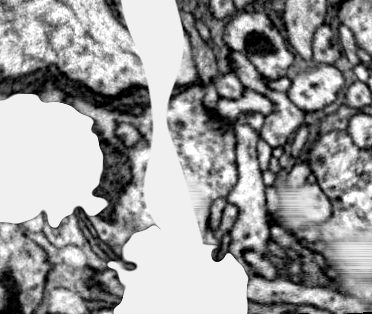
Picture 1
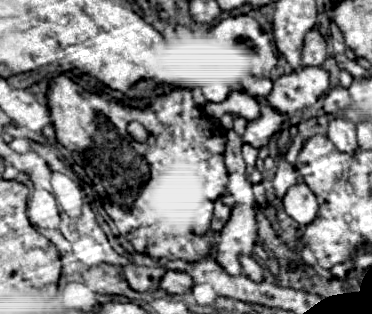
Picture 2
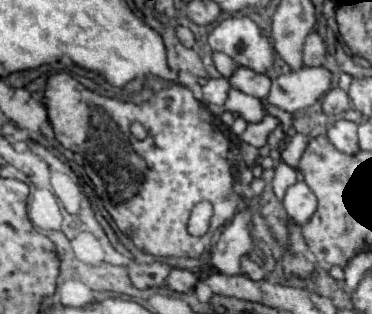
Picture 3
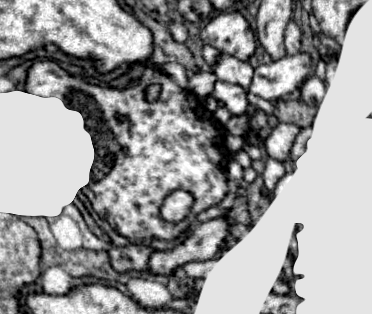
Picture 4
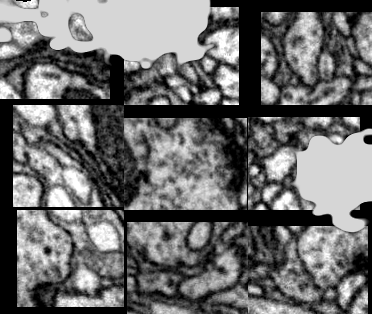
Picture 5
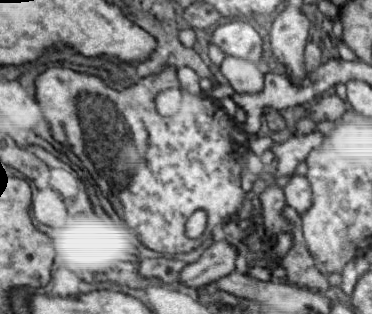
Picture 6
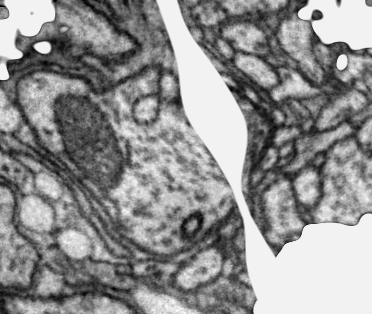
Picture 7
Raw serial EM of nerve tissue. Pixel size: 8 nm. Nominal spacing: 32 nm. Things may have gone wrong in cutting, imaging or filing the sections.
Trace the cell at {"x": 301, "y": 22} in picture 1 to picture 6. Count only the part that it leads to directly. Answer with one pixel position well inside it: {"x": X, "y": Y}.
{"x": 289, "y": 34}

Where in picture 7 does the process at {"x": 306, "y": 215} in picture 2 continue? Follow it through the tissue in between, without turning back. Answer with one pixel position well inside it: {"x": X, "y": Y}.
{"x": 306, "y": 184}

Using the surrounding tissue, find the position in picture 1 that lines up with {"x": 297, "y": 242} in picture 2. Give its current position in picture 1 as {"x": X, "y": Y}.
{"x": 313, "y": 239}

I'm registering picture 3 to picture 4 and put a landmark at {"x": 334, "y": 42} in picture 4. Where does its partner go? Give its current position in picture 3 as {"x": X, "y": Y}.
{"x": 361, "y": 60}

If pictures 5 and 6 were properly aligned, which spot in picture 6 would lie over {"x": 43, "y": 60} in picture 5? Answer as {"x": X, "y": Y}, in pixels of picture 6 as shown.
{"x": 58, "y": 66}

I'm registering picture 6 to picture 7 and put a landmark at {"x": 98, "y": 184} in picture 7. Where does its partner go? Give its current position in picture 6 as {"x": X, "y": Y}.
{"x": 109, "y": 180}

